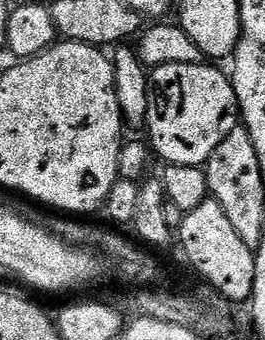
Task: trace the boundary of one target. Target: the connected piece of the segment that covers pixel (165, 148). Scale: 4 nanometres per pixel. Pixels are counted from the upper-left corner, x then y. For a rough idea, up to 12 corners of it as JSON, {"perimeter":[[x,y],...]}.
{"perimeter":[[217,65],[149,71],[145,133],[171,166],[201,166],[240,122]]}

